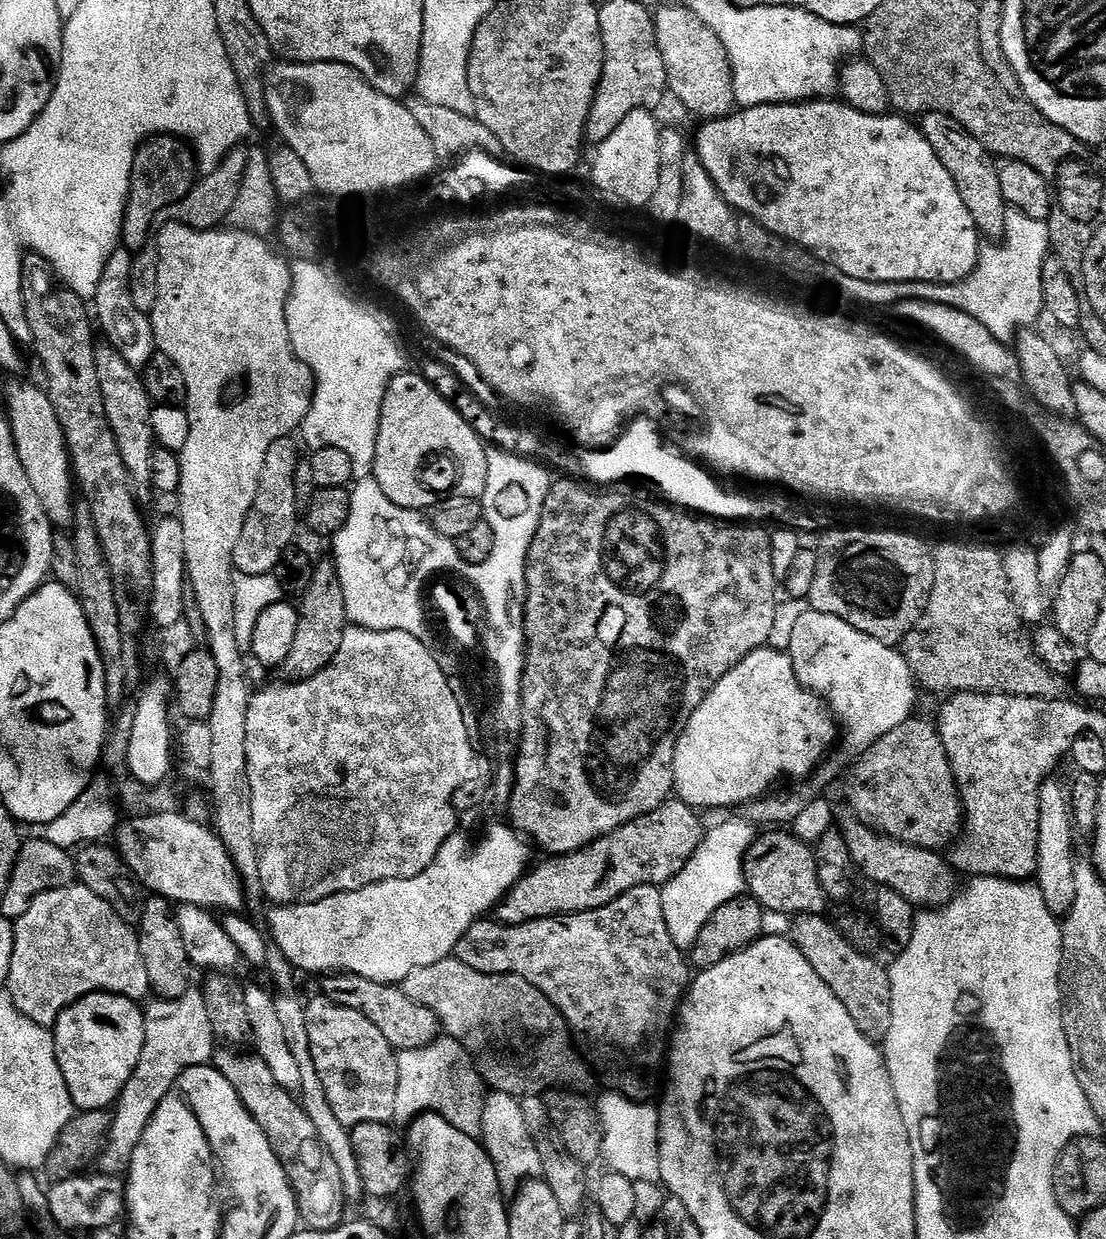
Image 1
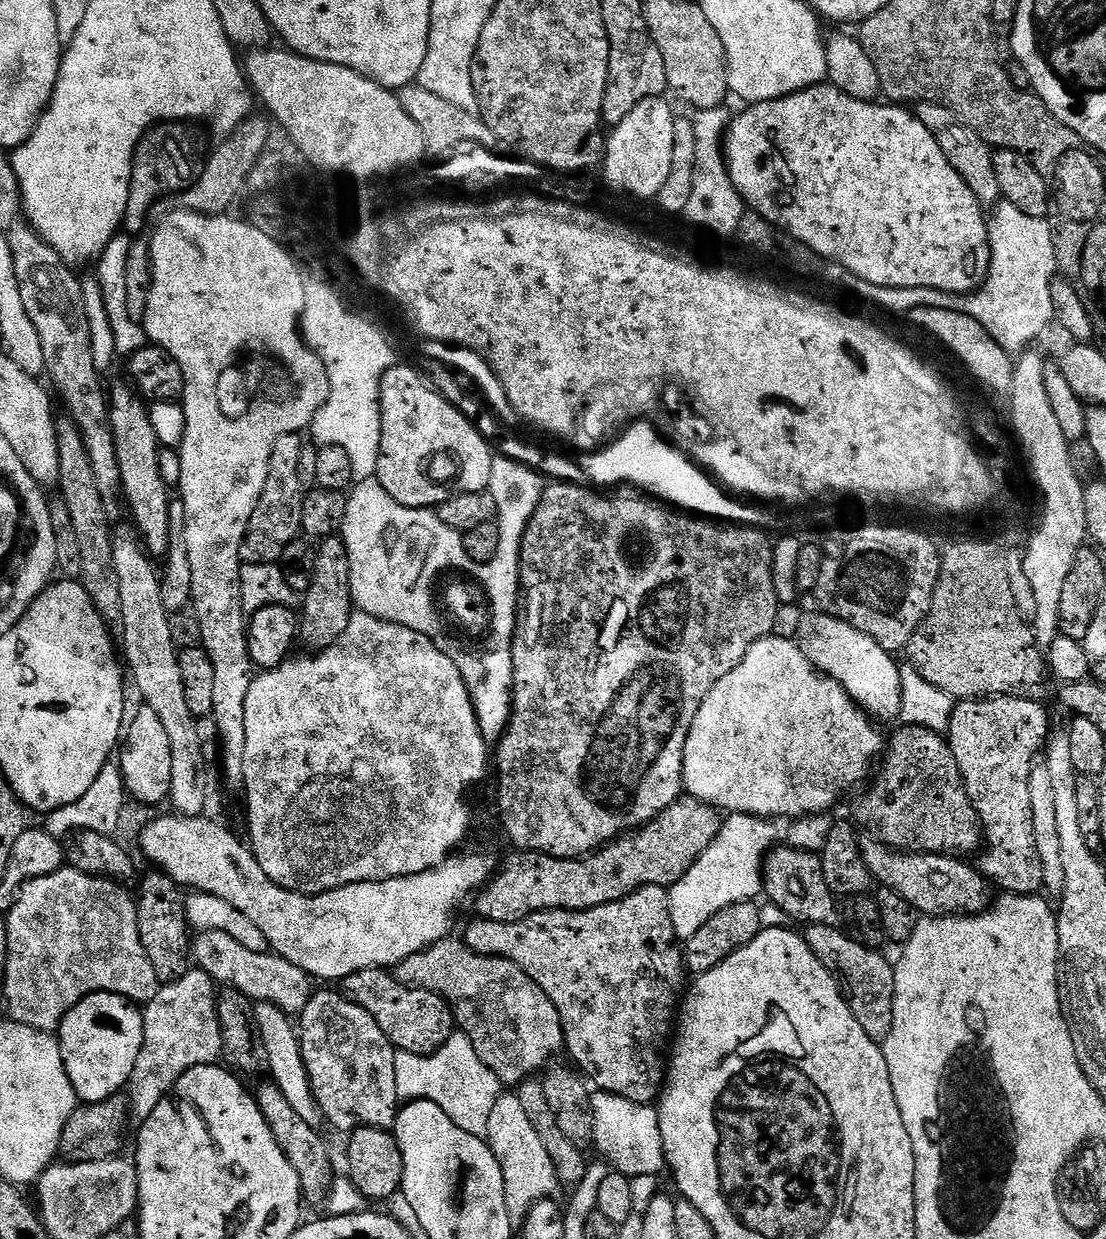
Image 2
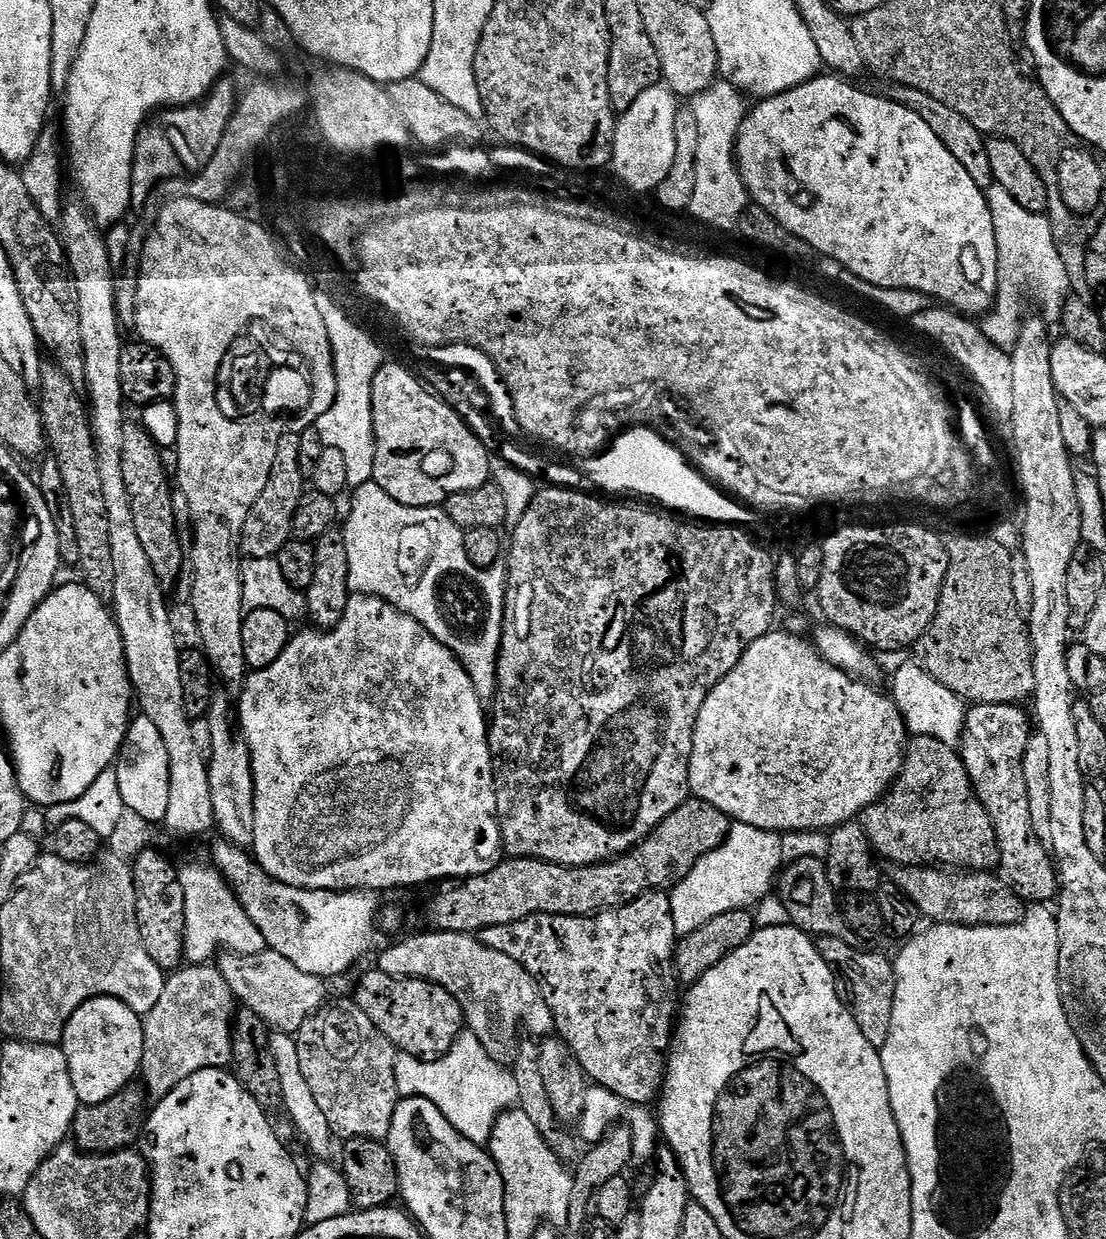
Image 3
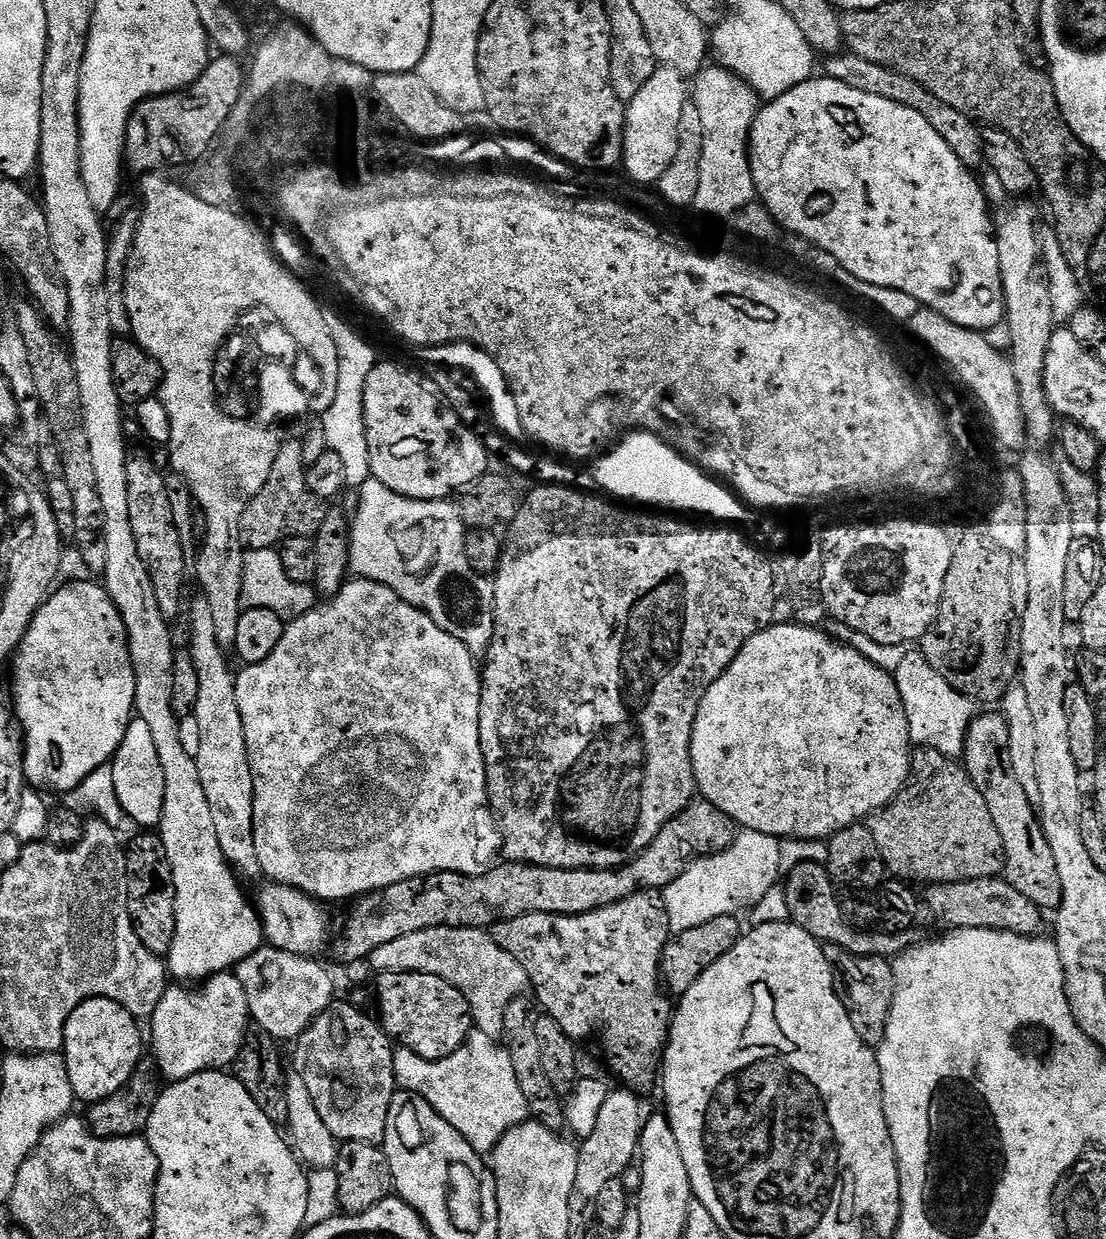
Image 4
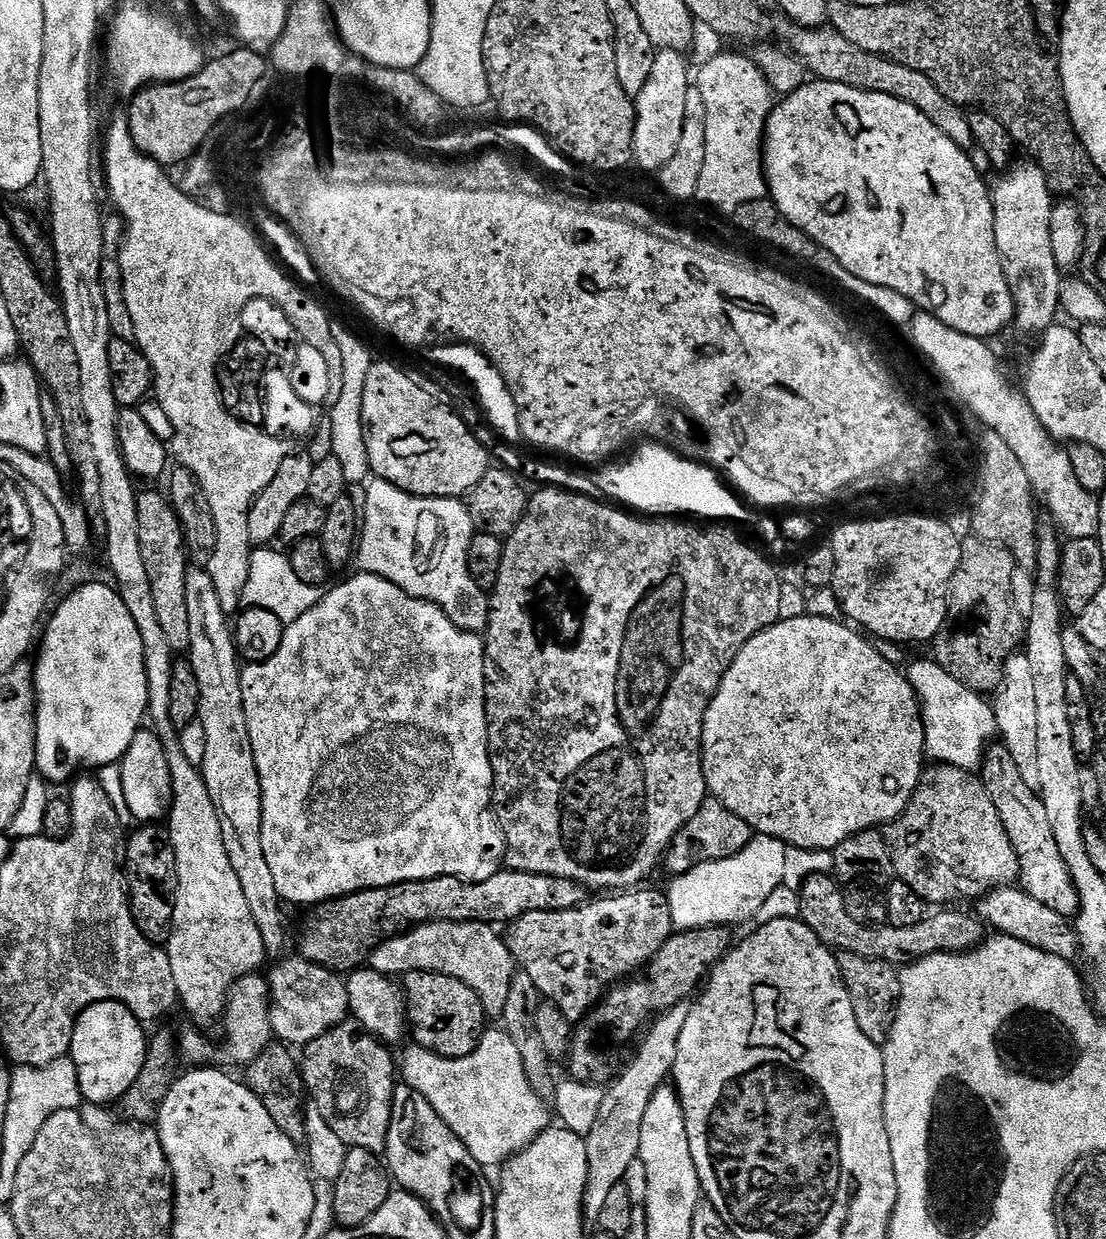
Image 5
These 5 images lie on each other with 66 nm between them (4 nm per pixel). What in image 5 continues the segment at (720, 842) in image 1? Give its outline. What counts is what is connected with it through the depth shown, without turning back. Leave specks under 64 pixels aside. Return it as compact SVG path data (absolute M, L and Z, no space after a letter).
M756 834L742 854L706 862L675 877L672 885L666 888L673 929L709 928L715 924L737 926L743 920L758 915L764 903L776 891L781 891L788 848L778 838Z

